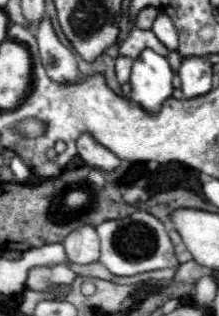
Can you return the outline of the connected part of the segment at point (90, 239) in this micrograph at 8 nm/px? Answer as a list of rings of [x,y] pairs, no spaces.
[[[83,224],[75,228],[65,240],[63,240],[65,252],[75,264],[91,264],[99,260],[99,238],[93,226]]]

